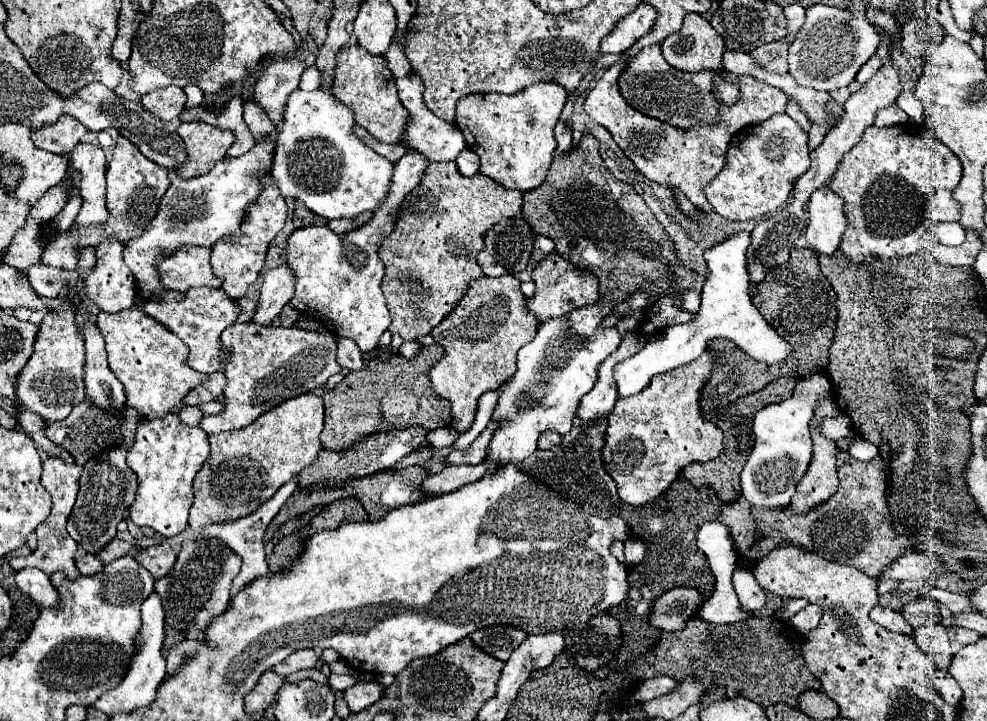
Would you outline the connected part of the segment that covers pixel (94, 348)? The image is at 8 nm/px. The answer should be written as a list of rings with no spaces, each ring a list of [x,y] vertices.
[[[89,319],[83,321],[83,339],[87,349],[85,363],[87,399],[93,401],[95,405],[101,405],[103,409],[121,409],[127,401],[123,383],[107,367],[105,341],[99,333],[99,327]]]

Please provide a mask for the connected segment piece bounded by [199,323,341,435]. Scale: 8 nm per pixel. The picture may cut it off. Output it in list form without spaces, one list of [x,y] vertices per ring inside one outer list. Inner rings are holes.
[[[233,323],[221,333],[221,349],[229,351],[229,361],[223,367],[227,379],[223,389],[225,409],[219,415],[203,415],[199,427],[211,435],[235,431],[251,425],[259,415],[275,405],[323,387],[327,379],[341,371],[335,361],[337,337],[329,331],[311,333],[299,327],[255,327],[255,323]]]

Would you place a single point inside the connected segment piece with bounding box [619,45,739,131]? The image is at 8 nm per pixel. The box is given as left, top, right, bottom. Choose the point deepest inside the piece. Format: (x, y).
(649, 84)

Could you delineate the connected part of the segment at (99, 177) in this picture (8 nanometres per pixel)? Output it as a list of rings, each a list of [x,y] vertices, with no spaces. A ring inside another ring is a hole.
[[[79,143],[71,151],[71,167],[81,175],[79,189],[83,197],[83,207],[75,219],[75,223],[95,225],[107,221],[107,207],[103,203],[105,197],[105,153],[91,143]]]

